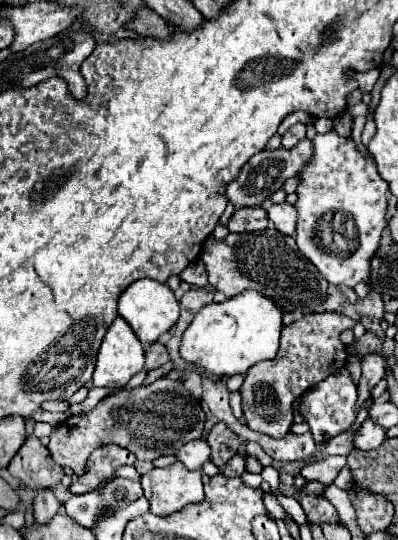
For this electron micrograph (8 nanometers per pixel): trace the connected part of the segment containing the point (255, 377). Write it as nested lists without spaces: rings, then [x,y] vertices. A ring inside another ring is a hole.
[[[320,313],[320,315],[306,315],[294,323],[290,323],[288,327],[282,329],[282,337],[280,337],[280,349],[276,353],[276,357],[272,361],[264,361],[264,363],[256,363],[256,367],[252,367],[252,371],[248,371],[246,381],[240,387],[240,395],[242,395],[242,409],[244,409],[244,417],[246,417],[246,425],[252,431],[270,435],[274,439],[282,439],[290,427],[292,427],[292,403],[304,395],[304,391],[308,391],[308,387],[314,387],[314,383],[320,383],[320,379],[326,379],[328,375],[332,375],[332,371],[338,371],[346,365],[346,347],[340,341],[340,333],[346,329],[354,329],[354,321],[342,313]]]

